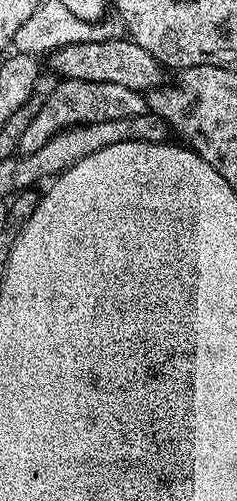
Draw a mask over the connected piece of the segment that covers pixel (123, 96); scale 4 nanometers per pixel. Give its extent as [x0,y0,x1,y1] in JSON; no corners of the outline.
[19,80,148,154]

